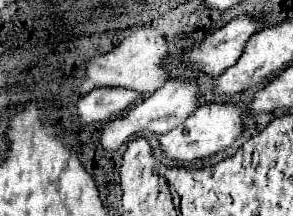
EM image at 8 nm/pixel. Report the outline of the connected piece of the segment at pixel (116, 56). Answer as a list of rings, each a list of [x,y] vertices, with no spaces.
[[[149,27],[135,29],[111,53],[93,57],[87,63],[85,79],[79,87],[79,95],[85,95],[95,87],[125,87],[125,89],[135,89],[143,95],[151,95],[155,89],[159,89],[167,81],[167,71],[161,67],[167,49],[169,49],[169,41],[165,37],[159,37],[155,29],[149,29]]]

